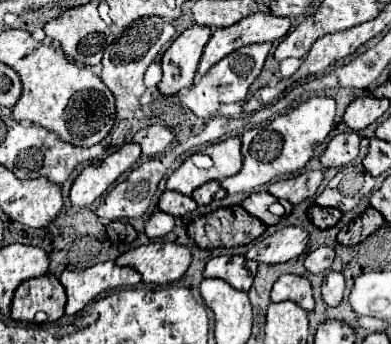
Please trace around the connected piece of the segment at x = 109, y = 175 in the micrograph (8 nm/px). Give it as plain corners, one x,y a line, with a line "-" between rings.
126,143
122,149
108,155
102,163
84,167
70,189
72,205
84,207
84,205
94,203
138,159
140,159
140,145
138,143

